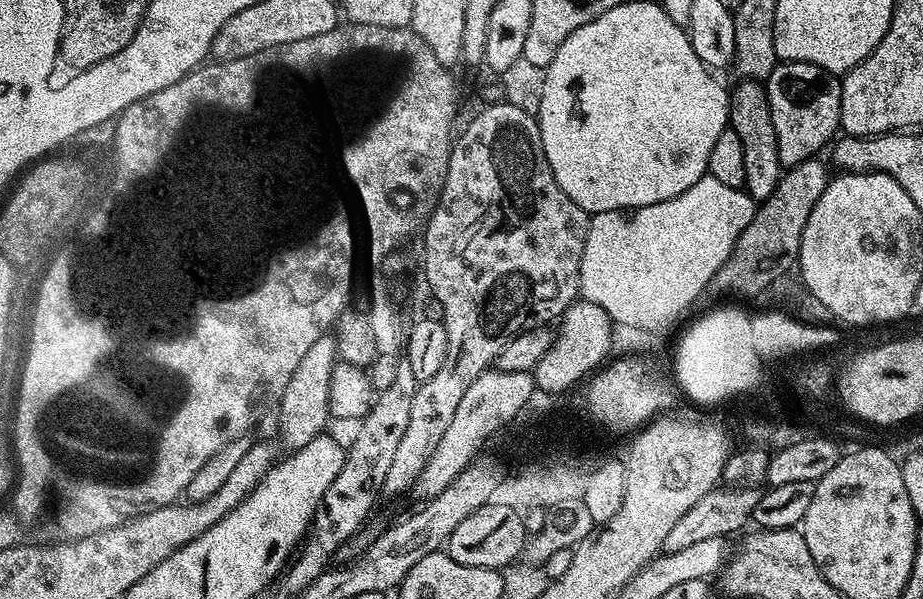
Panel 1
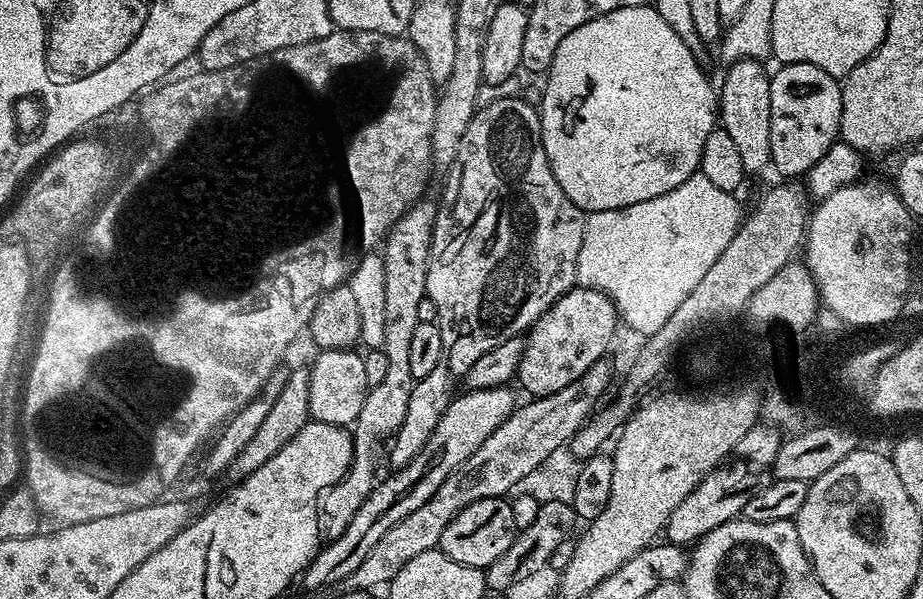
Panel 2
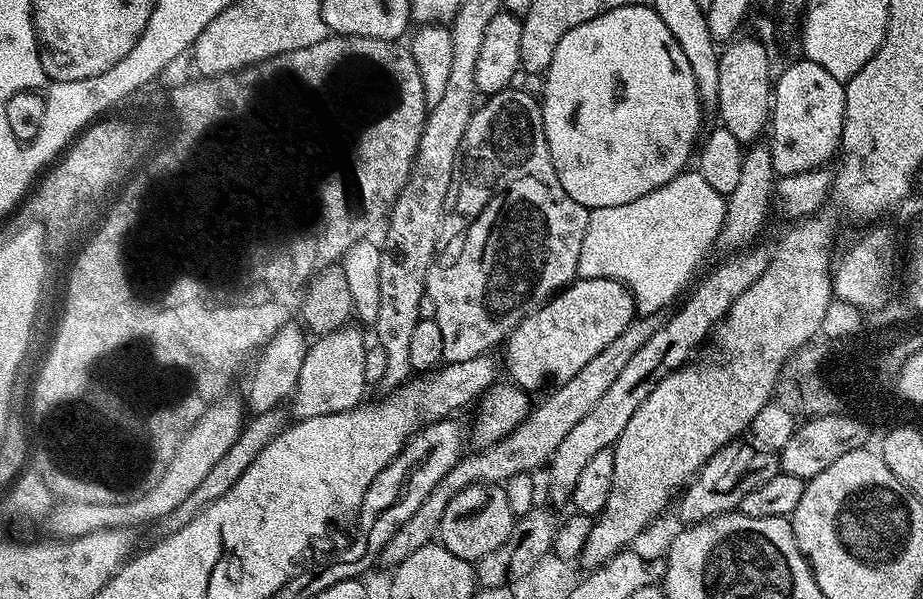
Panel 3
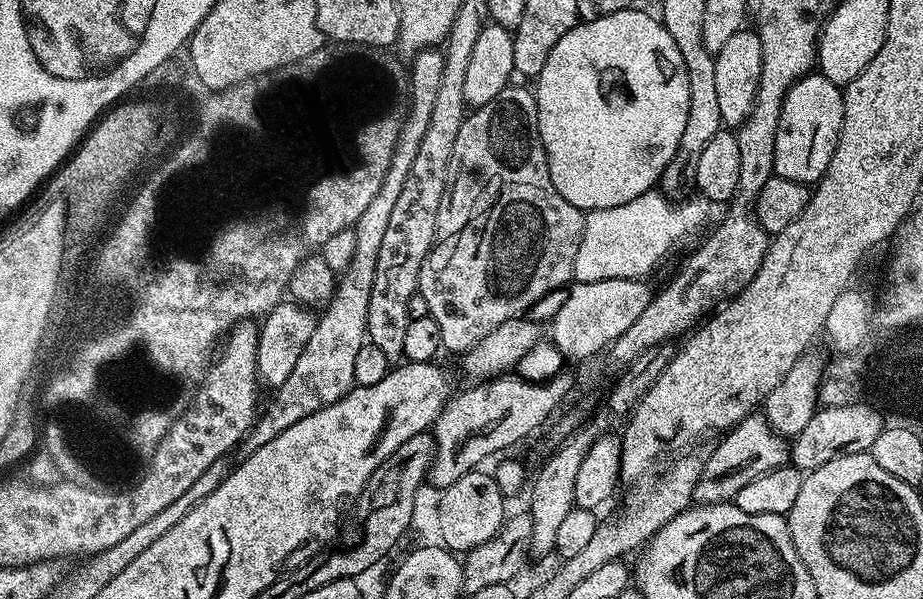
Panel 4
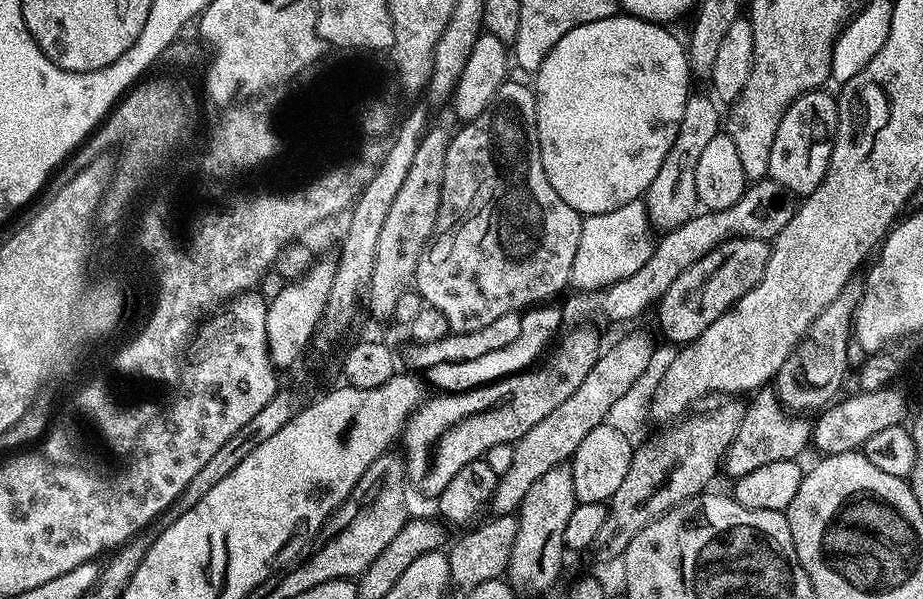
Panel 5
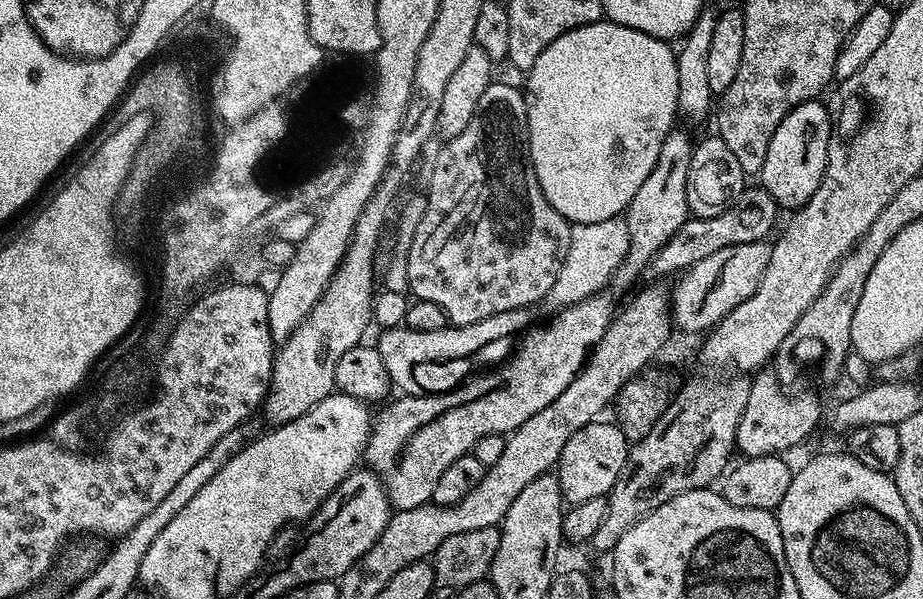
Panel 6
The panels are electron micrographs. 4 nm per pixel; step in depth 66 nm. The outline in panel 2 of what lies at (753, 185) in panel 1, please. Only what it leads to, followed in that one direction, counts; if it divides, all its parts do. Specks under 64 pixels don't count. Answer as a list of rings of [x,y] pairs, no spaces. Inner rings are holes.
[[[738,60],[727,65],[724,81],[718,84],[718,124],[730,134],[742,158],[745,173],[760,172],[771,165],[770,72],[759,60]]]

